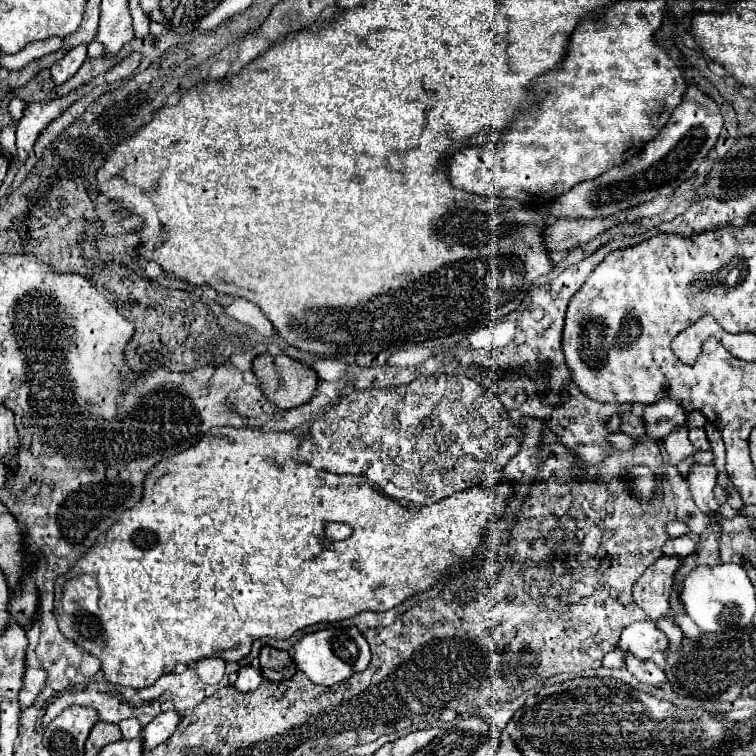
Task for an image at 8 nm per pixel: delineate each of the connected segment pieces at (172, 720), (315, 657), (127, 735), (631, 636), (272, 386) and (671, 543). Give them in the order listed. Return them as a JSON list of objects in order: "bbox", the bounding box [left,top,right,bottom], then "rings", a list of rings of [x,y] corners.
[{"bbox":[143,711,181,749],"rings":[[[165,711],[161,715],[157,715],[145,729],[143,729],[143,743],[145,749],[153,749],[161,743],[165,743],[173,731],[177,729],[177,725],[181,723],[181,715],[177,711]]]},{"bbox":[293,627,371,687],"rings":[[[357,627],[323,629],[323,631],[307,633],[293,645],[293,649],[295,649],[293,661],[295,661],[297,669],[301,669],[313,683],[325,685],[325,687],[337,685],[337,683],[349,679],[353,673],[365,671],[371,661],[369,643],[365,641],[365,637],[359,633]]]},{"bbox":[119,717,141,739],"rings":[[[129,717],[129,719],[121,721],[119,727],[123,731],[123,739],[137,739],[141,735],[141,723],[137,717]]]},{"bbox":[619,623,669,659],"rings":[[[633,623],[625,627],[619,639],[619,649],[637,655],[639,659],[649,659],[657,651],[665,651],[669,645],[665,633],[651,623]]]},{"bbox":[253,353,319,409],"rings":[[[259,353],[253,359],[253,373],[259,379],[259,387],[263,391],[263,397],[269,399],[271,403],[275,403],[281,409],[293,409],[293,407],[299,407],[299,405],[307,403],[313,397],[317,381],[319,381],[317,375],[315,375],[315,371],[311,367],[307,367],[307,365],[291,359],[285,353],[279,353],[279,355]]]},{"bbox":[661,535,695,557],"rings":[[[683,535],[683,537],[677,537],[677,539],[669,539],[663,547],[661,547],[661,553],[663,555],[677,555],[677,557],[687,557],[693,553],[693,547],[695,547],[695,539],[689,537],[689,535]]]}]

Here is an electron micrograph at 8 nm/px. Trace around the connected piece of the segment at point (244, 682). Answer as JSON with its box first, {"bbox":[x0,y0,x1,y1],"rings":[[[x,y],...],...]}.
{"bbox":[235,665,263,693],"rings":[[[247,665],[247,667],[241,667],[241,669],[237,671],[235,687],[237,687],[237,691],[241,691],[241,693],[251,693],[251,691],[255,691],[255,689],[261,685],[261,681],[263,681],[261,671],[259,671],[259,669],[253,669],[251,665]]]}

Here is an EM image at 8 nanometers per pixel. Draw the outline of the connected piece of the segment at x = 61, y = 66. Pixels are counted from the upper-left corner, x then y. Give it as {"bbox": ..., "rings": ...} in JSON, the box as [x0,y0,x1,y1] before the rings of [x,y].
{"bbox":[50,58,82,85],"rings":[[[62,58],[61,62],[55,63],[56,66],[50,68],[51,76],[56,85],[61,85],[71,78],[82,64],[73,64],[71,58]]]}

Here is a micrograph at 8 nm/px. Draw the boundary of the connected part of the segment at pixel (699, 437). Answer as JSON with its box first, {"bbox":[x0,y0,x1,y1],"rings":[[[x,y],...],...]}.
{"bbox":[689,429,709,451],"rings":[[[691,429],[689,431],[689,441],[693,443],[695,449],[699,451],[707,451],[709,449],[709,441],[707,441],[707,435],[703,429]]]}

